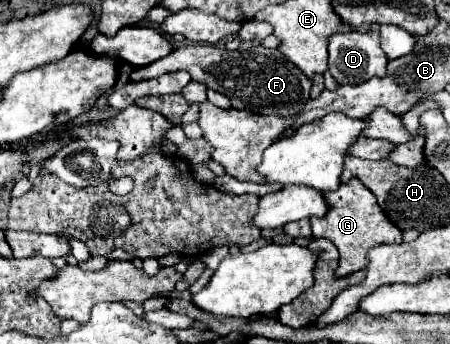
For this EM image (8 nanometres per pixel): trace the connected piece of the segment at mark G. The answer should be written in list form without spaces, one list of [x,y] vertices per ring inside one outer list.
[[[350,179],[348,183],[342,183],[334,193],[324,193],[324,199],[330,205],[328,213],[322,219],[316,219],[316,217],[310,219],[310,225],[312,225],[314,237],[328,239],[338,247],[340,265],[336,269],[336,277],[348,277],[354,271],[366,269],[366,263],[368,263],[366,253],[374,245],[402,241],[402,233],[394,229],[394,225],[386,219],[380,205],[376,203],[376,197],[358,179]]]

